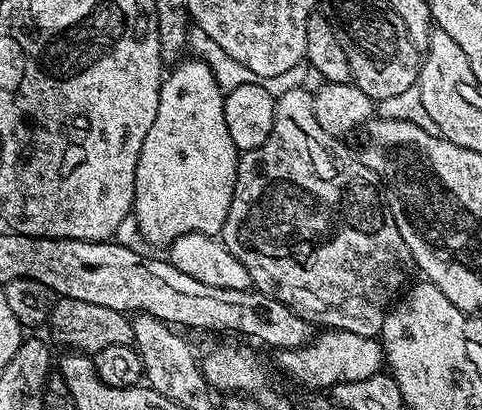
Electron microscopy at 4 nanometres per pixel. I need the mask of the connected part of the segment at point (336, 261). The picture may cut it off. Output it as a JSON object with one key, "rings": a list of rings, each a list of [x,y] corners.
{"rings":[[[306,87],[285,91],[275,100],[276,119],[272,119],[272,135],[260,143],[252,151],[242,153],[238,158],[238,170],[236,171],[236,187],[232,195],[232,203],[228,207],[228,219],[224,219],[224,227],[220,234],[220,240],[226,245],[244,267],[248,267],[248,275],[253,288],[259,293],[267,293],[280,303],[284,303],[294,313],[298,313],[307,321],[318,327],[326,329],[343,329],[352,331],[352,335],[364,335],[365,337],[378,337],[384,327],[384,319],[389,314],[393,304],[400,294],[411,284],[410,272],[415,272],[416,266],[412,259],[412,251],[408,251],[408,243],[404,243],[404,235],[400,235],[400,227],[396,227],[396,219],[392,219],[392,211],[384,200],[384,189],[377,175],[370,170],[369,164],[361,161],[352,150],[346,146],[345,140],[330,137],[320,123],[316,123],[316,111],[314,110],[314,93]]]}

